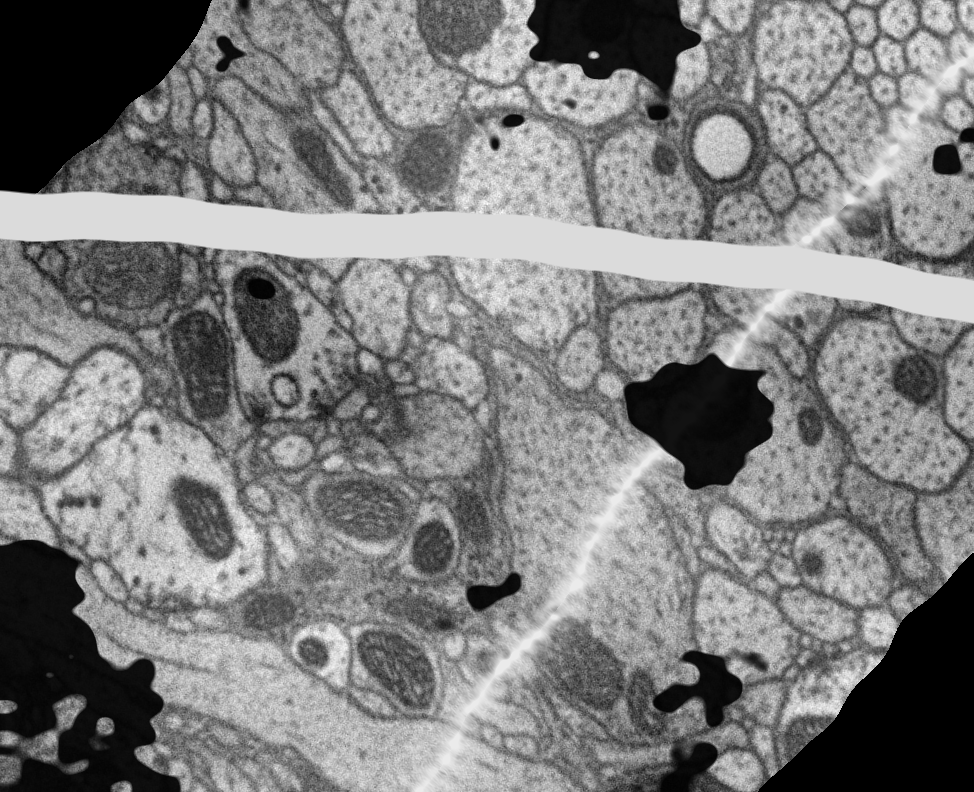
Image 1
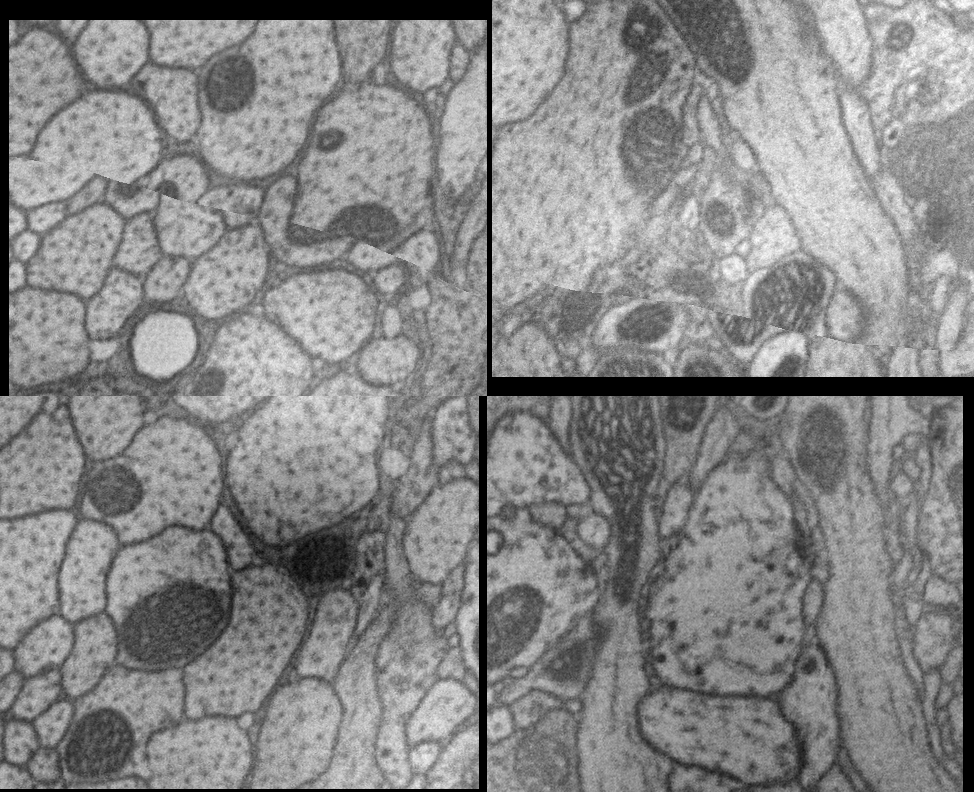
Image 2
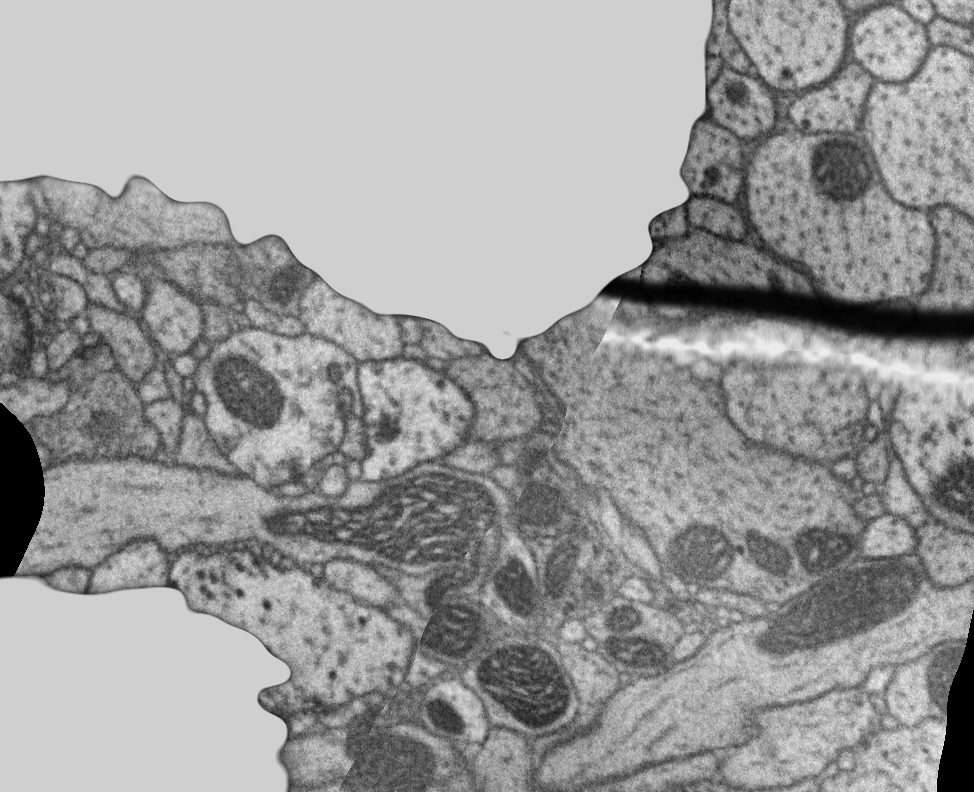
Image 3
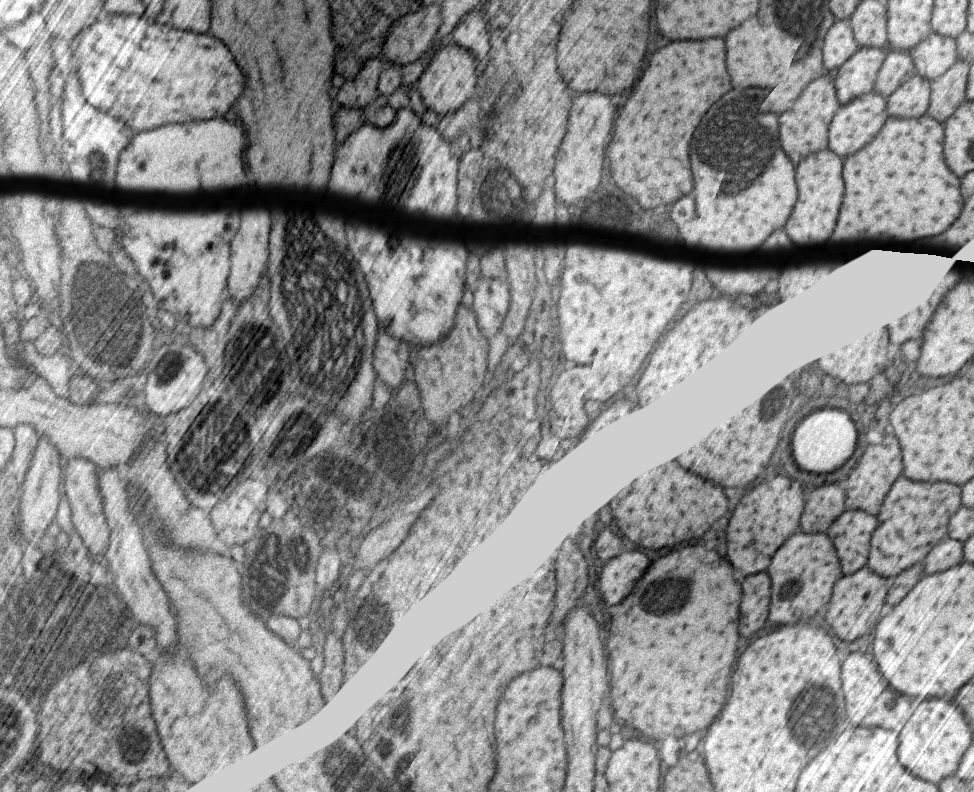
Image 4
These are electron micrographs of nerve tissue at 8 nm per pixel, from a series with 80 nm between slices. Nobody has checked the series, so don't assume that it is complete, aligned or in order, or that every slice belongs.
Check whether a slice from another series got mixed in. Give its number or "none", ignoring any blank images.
none

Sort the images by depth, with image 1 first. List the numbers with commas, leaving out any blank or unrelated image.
1, 2, 3, 4

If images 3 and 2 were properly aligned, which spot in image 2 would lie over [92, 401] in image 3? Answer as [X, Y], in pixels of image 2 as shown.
[516, 778]

